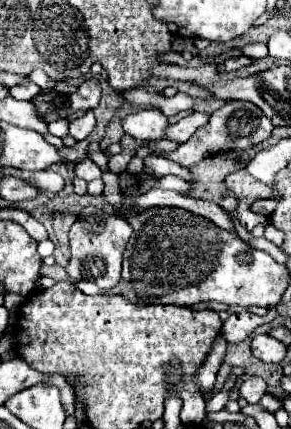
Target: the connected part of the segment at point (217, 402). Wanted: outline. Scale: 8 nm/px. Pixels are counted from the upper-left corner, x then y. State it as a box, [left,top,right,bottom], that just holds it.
[206,391,230,413]

